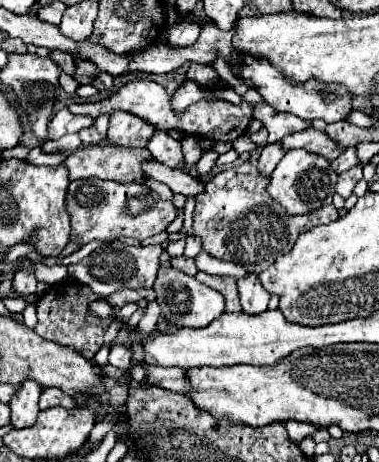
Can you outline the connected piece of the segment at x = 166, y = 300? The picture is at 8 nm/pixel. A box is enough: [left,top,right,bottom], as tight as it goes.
[154,267,224,329]

